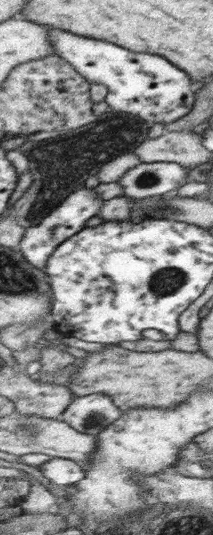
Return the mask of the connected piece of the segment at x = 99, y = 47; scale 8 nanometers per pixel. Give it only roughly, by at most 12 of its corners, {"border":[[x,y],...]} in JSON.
{"border":[[47,27],[56,54],[151,125],[190,114],[193,78],[164,56]]}

